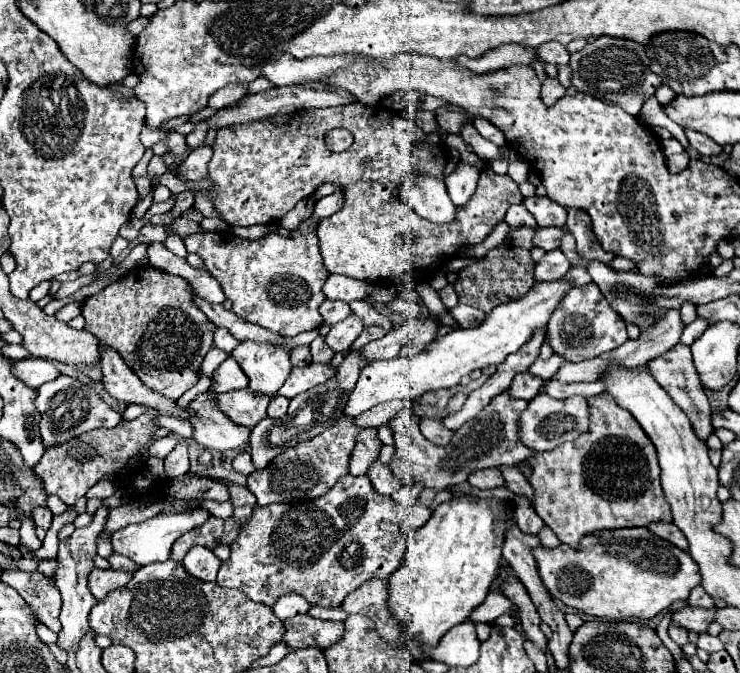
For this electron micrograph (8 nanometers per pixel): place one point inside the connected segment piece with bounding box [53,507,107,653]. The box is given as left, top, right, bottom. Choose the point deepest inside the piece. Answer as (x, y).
(75, 557)

